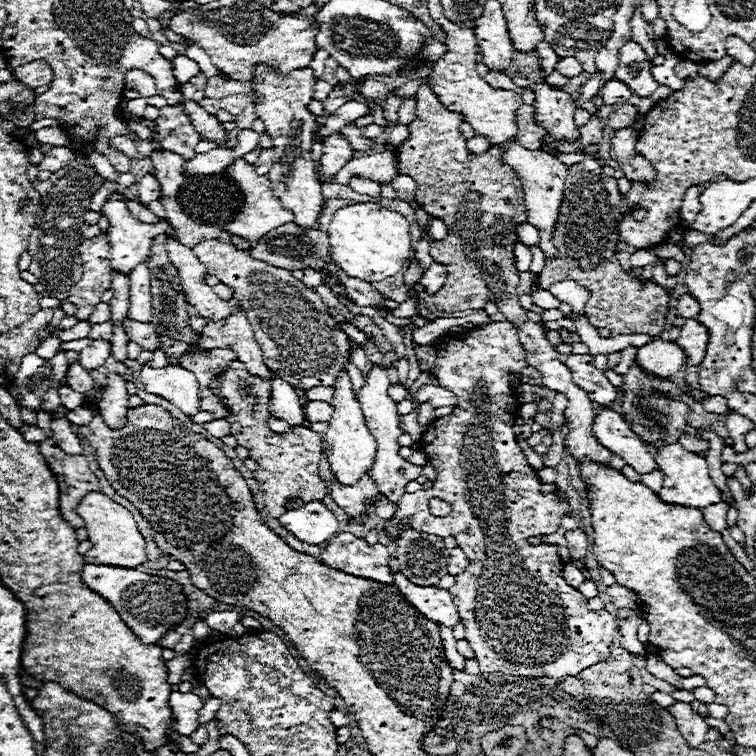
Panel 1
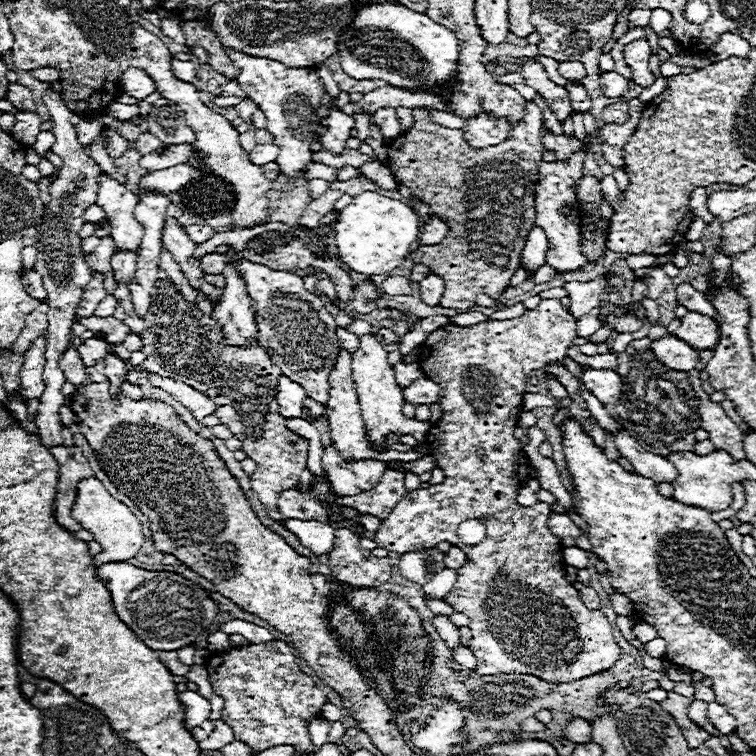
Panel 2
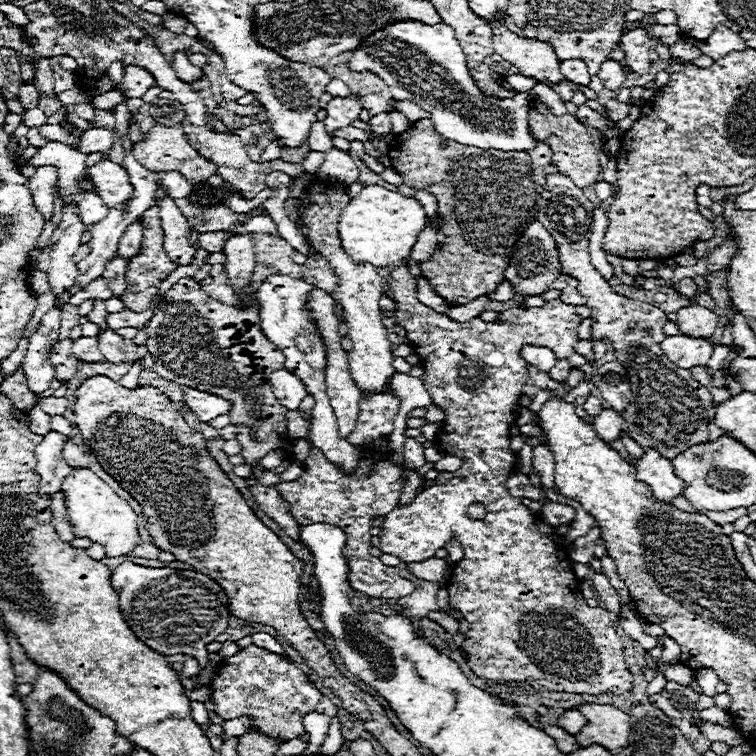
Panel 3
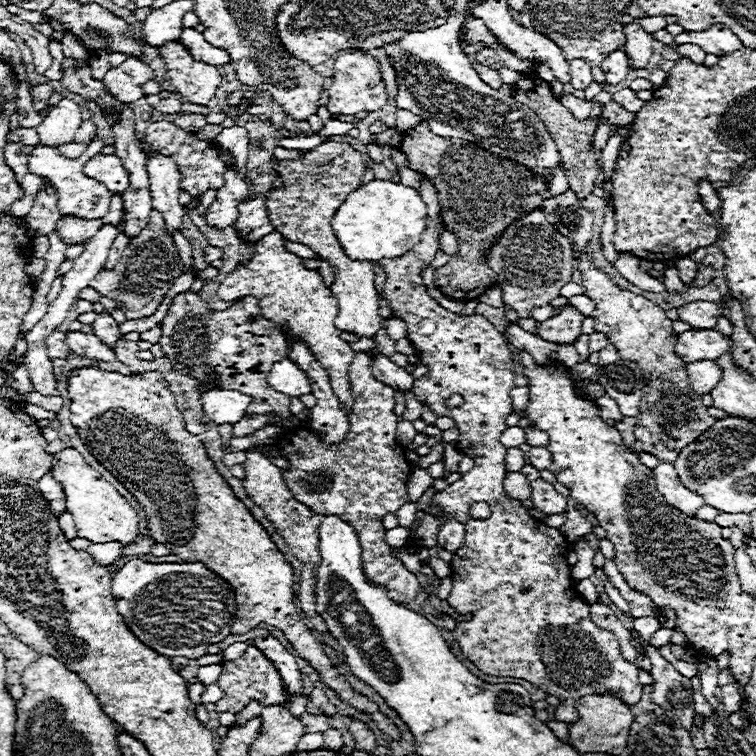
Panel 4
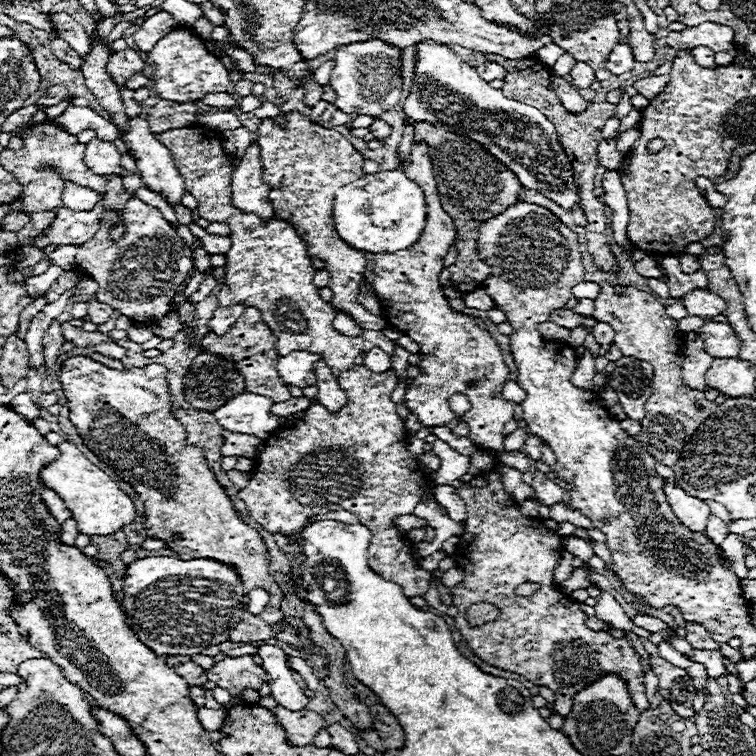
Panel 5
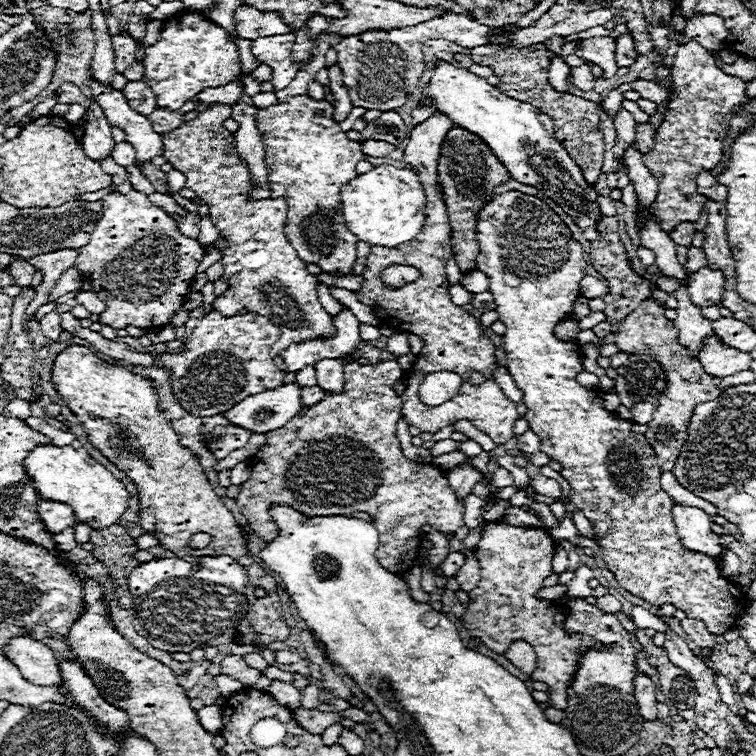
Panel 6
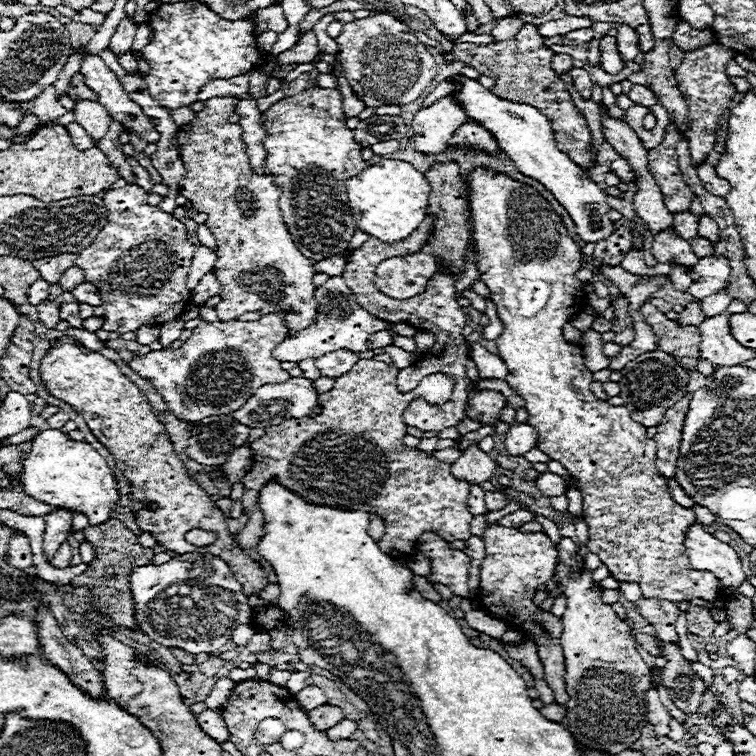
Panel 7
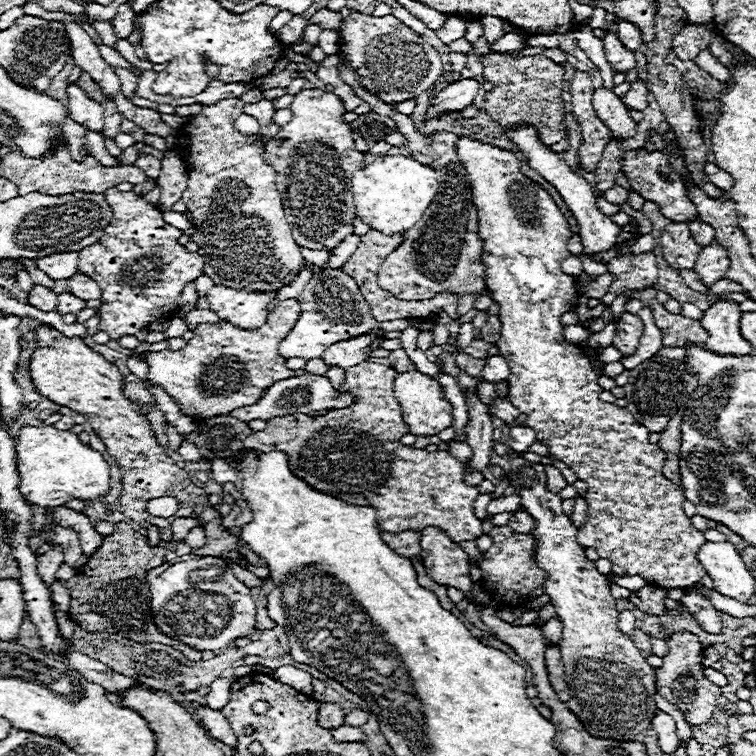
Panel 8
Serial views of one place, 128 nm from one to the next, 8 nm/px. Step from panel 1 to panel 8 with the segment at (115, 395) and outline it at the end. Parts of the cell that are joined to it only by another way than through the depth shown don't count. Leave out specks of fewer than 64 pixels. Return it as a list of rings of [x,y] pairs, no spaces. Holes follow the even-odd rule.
[[[76,272],[72,278],[68,278],[68,286],[70,286],[70,292],[82,300],[98,300],[102,294],[98,284],[90,276],[80,274],[80,272]]]

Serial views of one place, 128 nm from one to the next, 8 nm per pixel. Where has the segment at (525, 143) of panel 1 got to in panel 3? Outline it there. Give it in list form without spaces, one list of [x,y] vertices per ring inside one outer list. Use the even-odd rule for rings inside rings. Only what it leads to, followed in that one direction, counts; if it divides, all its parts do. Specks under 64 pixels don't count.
[[[424,118],[394,136],[388,156],[406,186],[426,188],[438,200],[442,234],[448,242],[420,266],[422,276],[450,306],[462,306],[494,292],[504,280],[508,250],[520,238],[524,226],[536,220],[536,206],[546,186],[546,166],[552,164],[552,150],[544,142],[532,154],[480,150],[436,134],[432,122]]]

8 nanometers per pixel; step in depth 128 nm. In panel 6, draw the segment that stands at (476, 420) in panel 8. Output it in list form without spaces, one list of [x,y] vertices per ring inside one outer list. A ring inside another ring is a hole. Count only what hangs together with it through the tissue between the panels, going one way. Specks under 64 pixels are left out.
[[[460,464],[460,466],[454,466],[448,474],[448,484],[456,490],[456,494],[460,494],[462,498],[466,498],[472,490],[472,486],[476,482],[480,482],[482,476],[486,476],[484,472],[478,472],[476,468],[468,466],[468,464]]]

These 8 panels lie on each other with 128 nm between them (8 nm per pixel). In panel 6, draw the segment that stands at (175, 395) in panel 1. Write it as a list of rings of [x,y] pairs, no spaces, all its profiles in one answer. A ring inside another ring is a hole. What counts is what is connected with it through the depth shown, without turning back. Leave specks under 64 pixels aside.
[[[298,382],[282,384],[274,390],[266,390],[244,398],[240,404],[224,412],[232,424],[250,432],[266,434],[268,430],[282,428],[290,418],[298,416],[302,406],[302,386]]]

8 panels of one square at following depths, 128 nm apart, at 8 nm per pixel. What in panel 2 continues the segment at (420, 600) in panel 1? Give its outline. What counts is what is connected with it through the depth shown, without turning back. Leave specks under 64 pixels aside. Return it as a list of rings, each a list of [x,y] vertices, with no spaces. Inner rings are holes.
[[[430,598],[430,602],[428,602],[428,606],[430,606],[430,610],[432,610],[432,614],[442,614],[442,616],[450,616],[454,610],[444,602],[444,598]]]

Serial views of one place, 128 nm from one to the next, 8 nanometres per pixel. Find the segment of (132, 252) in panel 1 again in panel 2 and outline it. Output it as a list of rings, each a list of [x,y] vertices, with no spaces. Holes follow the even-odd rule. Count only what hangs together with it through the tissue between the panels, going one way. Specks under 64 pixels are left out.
[[[100,174],[98,176],[98,198],[96,204],[100,208],[104,208],[106,216],[112,222],[112,240],[116,242],[116,250],[138,250],[140,248],[140,240],[142,240],[142,226],[140,222],[134,218],[134,206],[138,202],[138,196],[132,194],[124,184],[120,184],[116,178],[108,176],[108,174]],[[186,226],[186,230],[190,232],[190,236],[196,244],[202,244],[202,242],[210,240],[212,236],[216,236],[216,230],[210,226]]]

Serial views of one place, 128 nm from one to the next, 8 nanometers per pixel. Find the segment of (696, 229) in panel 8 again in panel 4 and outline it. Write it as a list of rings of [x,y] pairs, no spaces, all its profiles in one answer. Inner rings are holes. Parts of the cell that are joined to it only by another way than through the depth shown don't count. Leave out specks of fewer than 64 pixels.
[[[684,256],[684,258],[676,260],[676,268],[678,268],[678,272],[680,272],[680,280],[692,282],[692,278],[694,278],[694,274],[696,274],[696,262],[694,262],[694,260],[690,260],[688,256]]]

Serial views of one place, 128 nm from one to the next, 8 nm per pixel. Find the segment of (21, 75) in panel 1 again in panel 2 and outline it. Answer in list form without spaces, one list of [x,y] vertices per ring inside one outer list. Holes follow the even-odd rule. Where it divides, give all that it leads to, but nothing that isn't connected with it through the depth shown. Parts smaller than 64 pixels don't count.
[[[36,68],[32,70],[32,74],[42,82],[56,82],[60,78],[60,70],[56,68]]]

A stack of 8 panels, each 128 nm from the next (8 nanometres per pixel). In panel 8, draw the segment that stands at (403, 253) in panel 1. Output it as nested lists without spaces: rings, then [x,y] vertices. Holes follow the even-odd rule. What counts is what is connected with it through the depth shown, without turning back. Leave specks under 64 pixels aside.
[[[378,156],[352,178],[356,216],[382,234],[400,234],[422,218],[424,210],[438,194],[438,188],[440,182],[436,180],[436,172],[412,156]]]

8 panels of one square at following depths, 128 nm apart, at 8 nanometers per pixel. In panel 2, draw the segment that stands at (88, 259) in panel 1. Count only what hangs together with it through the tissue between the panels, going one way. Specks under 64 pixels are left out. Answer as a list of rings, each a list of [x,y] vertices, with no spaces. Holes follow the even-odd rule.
[[[92,272],[94,278],[92,282],[88,282],[88,286],[84,288],[84,294],[82,294],[82,300],[76,308],[76,316],[82,316],[82,318],[88,318],[94,314],[96,306],[100,304],[100,300],[106,296],[106,290],[104,290],[104,276],[98,274],[98,272]]]

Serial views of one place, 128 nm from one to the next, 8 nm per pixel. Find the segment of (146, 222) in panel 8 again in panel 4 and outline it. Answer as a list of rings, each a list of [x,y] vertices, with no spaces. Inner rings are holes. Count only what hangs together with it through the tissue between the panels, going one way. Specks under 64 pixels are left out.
[[[152,210],[148,226],[136,238],[130,240],[130,244],[124,250],[124,256],[120,260],[120,266],[122,266],[122,272],[102,268],[100,274],[96,274],[96,278],[102,278],[102,274],[112,274],[112,276],[104,276],[104,280],[106,280],[104,296],[112,298],[118,304],[118,308],[124,310],[128,320],[152,316],[158,310],[158,306],[162,304],[166,292],[170,290],[172,280],[162,280],[162,278],[178,278],[180,274],[184,274],[182,258],[176,250],[176,244],[174,244],[170,232],[166,230],[166,222],[158,210]]]

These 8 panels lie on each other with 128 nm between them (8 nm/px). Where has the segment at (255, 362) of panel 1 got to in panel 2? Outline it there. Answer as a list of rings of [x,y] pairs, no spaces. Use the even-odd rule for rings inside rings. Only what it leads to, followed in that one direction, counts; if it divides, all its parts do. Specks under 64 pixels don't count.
[[[234,266],[224,268],[226,286],[220,308],[214,308],[214,318],[224,322],[224,334],[232,346],[248,344],[248,340],[256,338],[256,314],[252,310],[252,298],[246,292],[246,282],[238,276]]]

